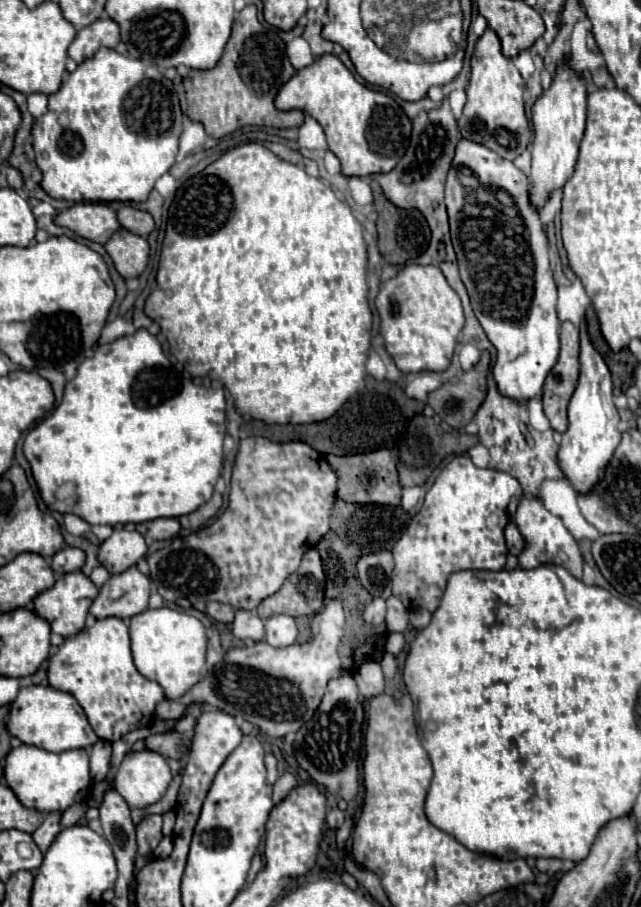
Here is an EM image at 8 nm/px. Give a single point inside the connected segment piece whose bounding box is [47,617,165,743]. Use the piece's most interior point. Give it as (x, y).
(95, 666)

